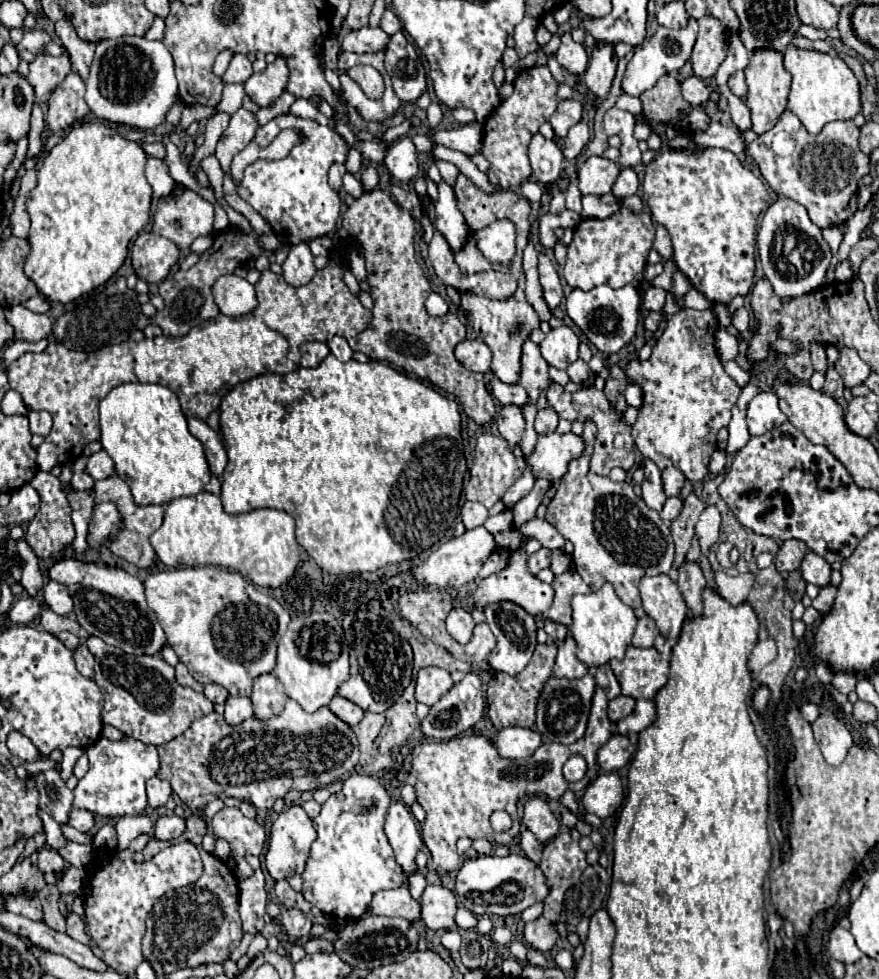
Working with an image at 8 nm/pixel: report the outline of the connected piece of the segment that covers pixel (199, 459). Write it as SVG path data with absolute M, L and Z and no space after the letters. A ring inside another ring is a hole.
M124 383L114 387L100 403L100 443L112 457L116 475L128 483L136 505L166 505L178 497L196 495L212 477L204 457L204 447L190 435L176 393L164 385Z

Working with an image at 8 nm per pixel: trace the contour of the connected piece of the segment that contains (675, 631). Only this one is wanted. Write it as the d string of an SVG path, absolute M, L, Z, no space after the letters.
M656 575L656 577L642 577L638 587L642 607L656 621L658 631L664 637L676 639L688 615L688 607L676 583L668 575Z

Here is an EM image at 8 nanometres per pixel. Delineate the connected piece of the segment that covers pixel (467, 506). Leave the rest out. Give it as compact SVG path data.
M466 501L460 513L462 513L462 523L466 525L466 529L480 527L488 519L488 509L482 503L474 503L474 501Z

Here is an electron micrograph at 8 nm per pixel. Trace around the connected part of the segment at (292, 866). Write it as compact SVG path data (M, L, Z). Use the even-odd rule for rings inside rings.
M290 805L278 817L272 821L270 827L270 839L268 839L268 851L266 851L266 869L274 881L290 879L292 875L300 875L304 871L306 859L310 855L310 845L316 839L316 831L312 825L312 819L306 815L306 811L300 805Z

